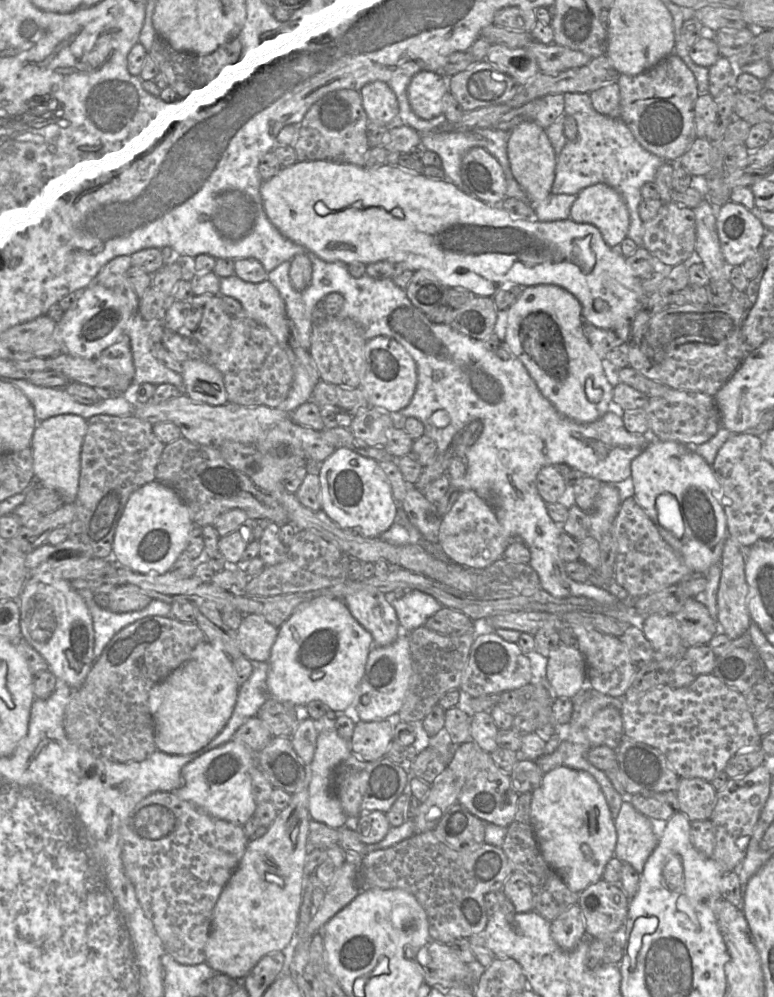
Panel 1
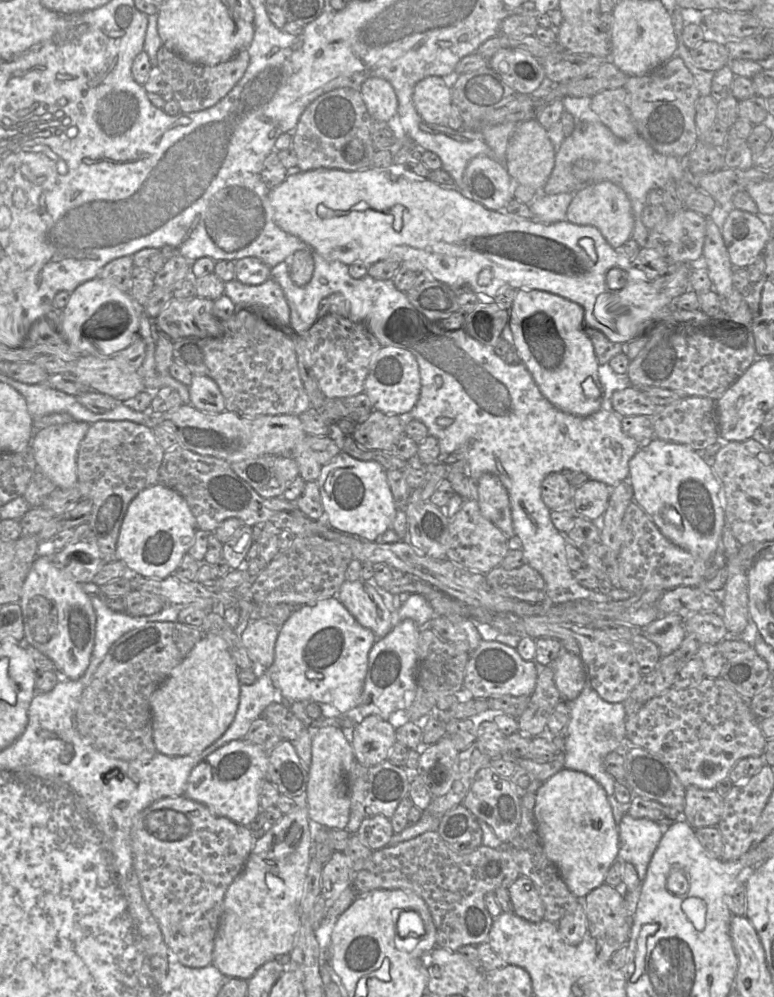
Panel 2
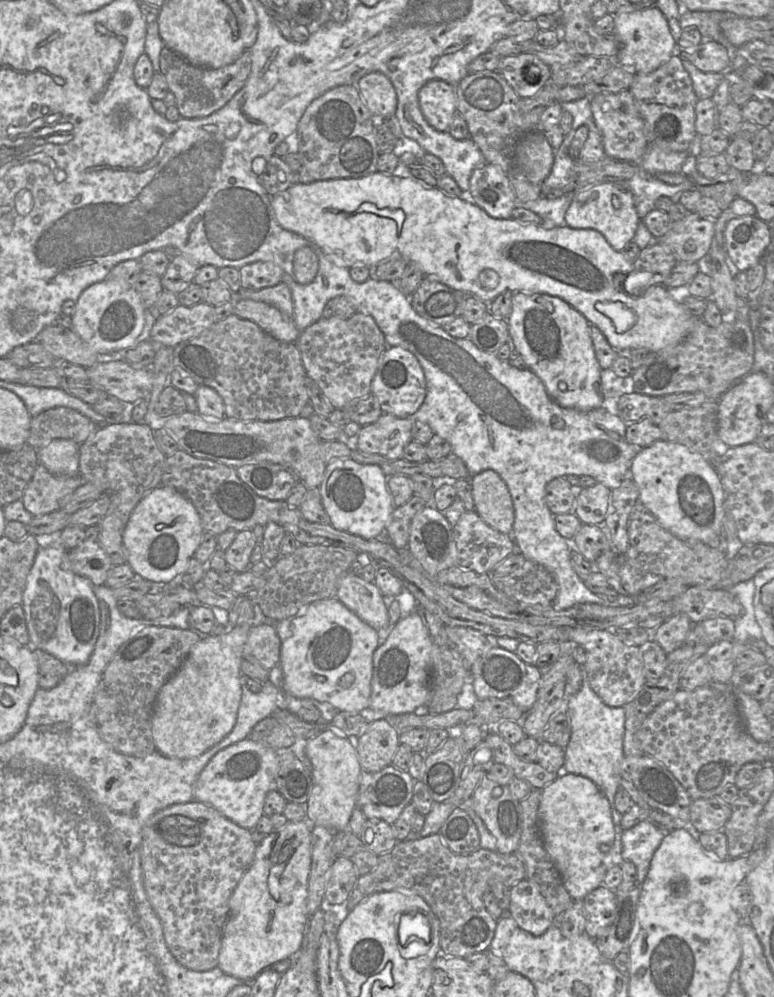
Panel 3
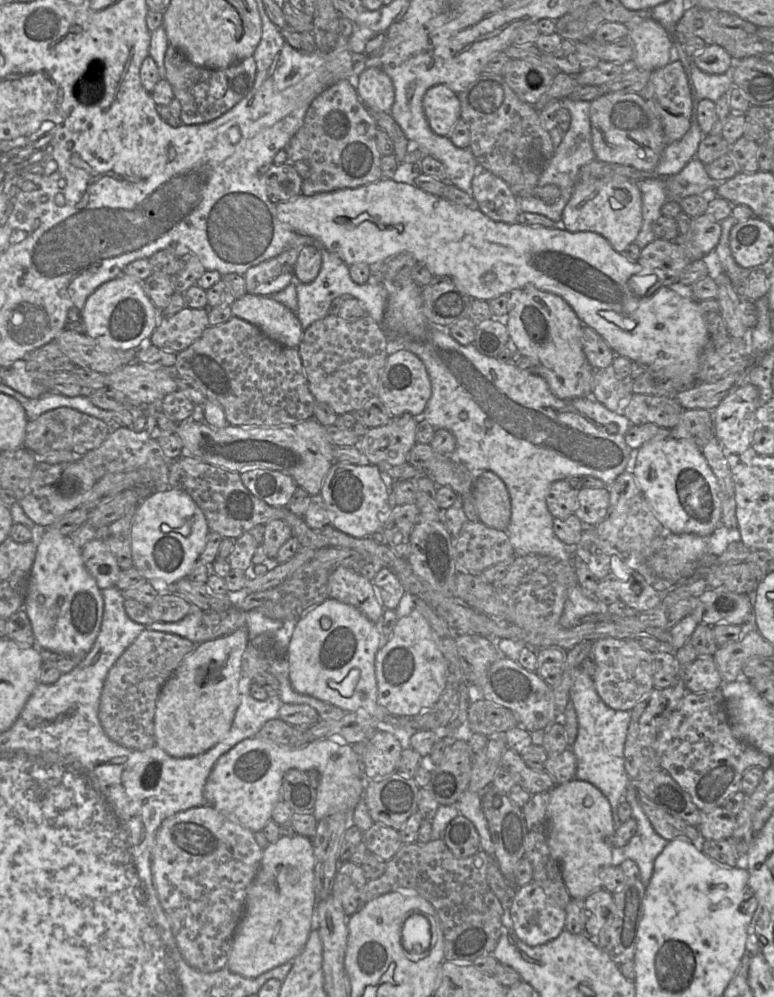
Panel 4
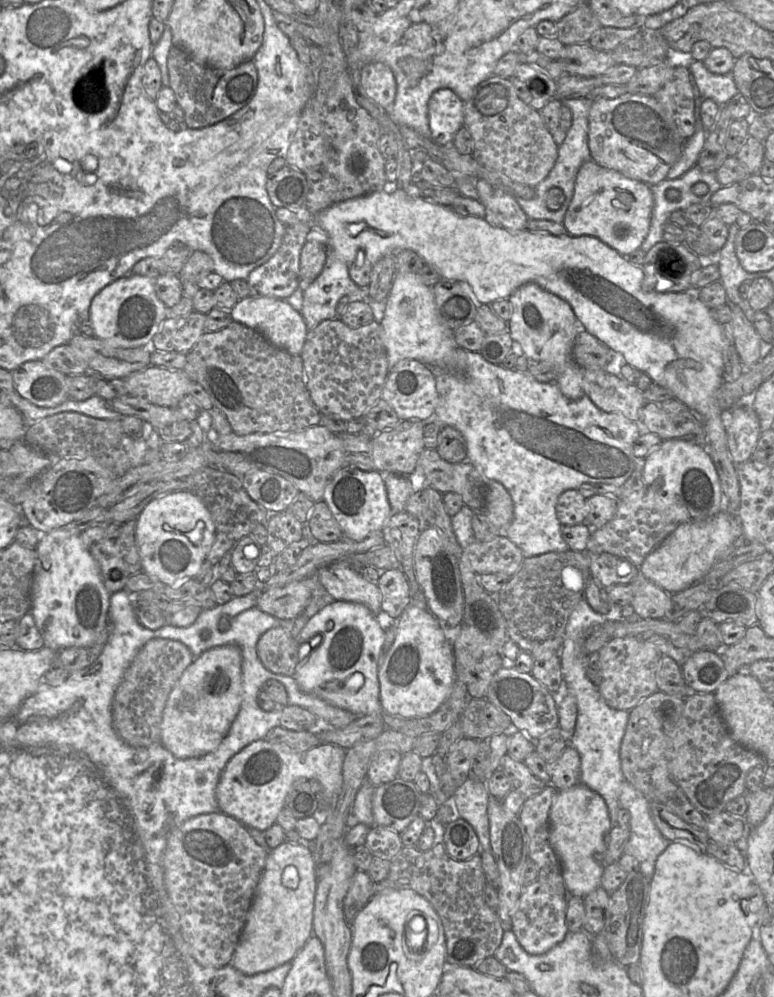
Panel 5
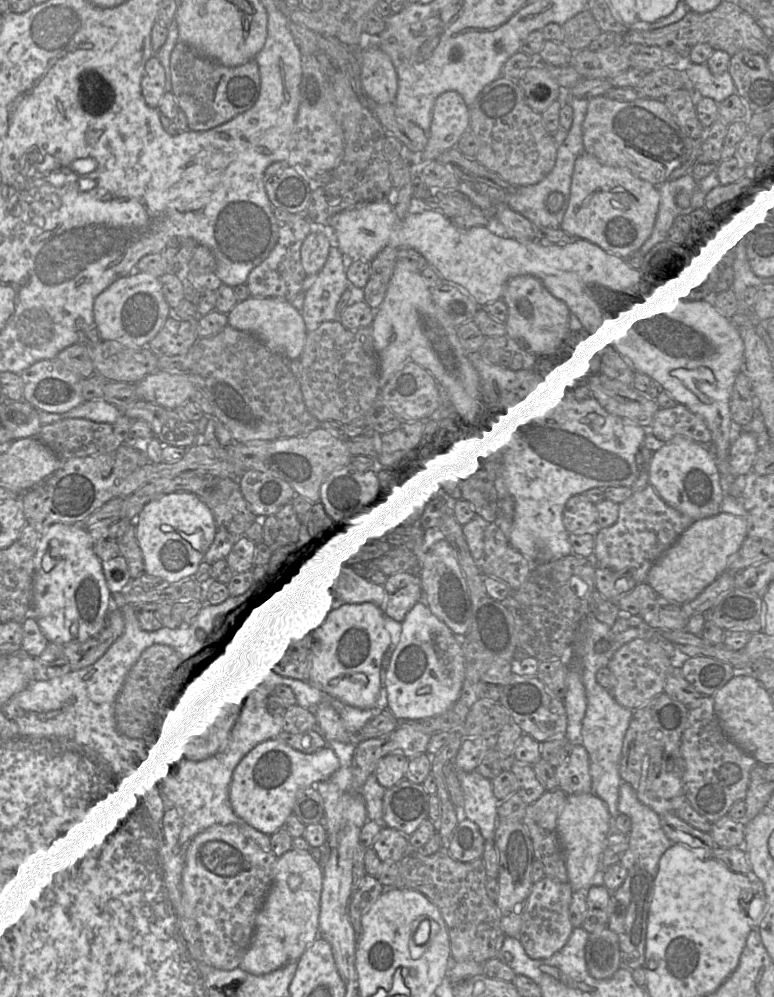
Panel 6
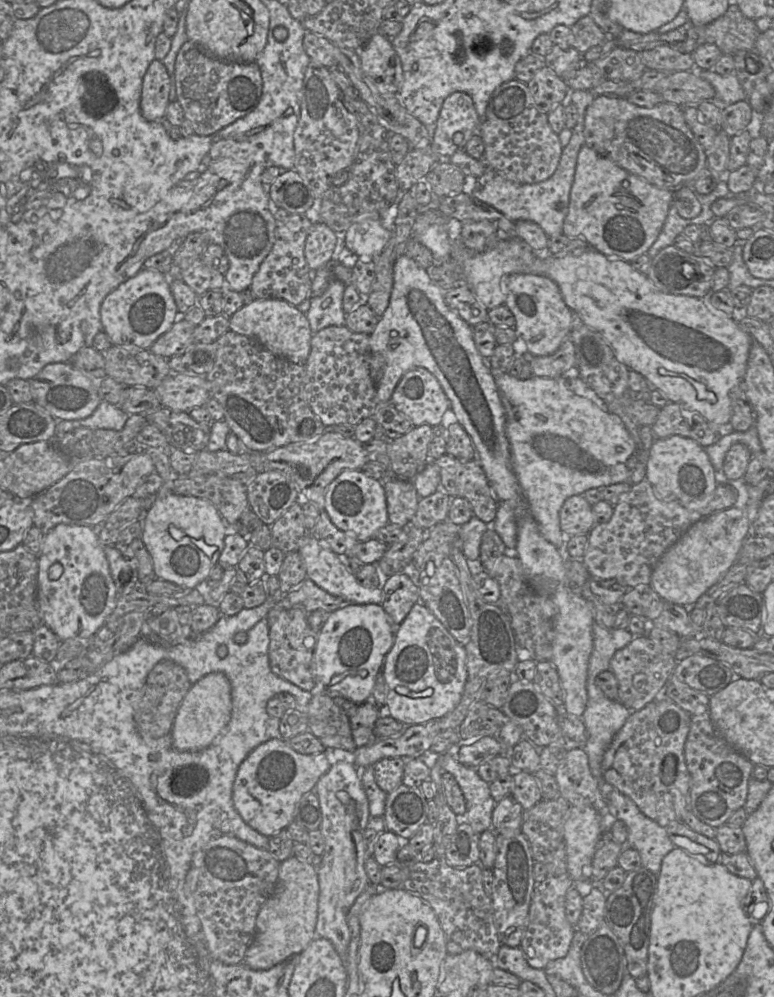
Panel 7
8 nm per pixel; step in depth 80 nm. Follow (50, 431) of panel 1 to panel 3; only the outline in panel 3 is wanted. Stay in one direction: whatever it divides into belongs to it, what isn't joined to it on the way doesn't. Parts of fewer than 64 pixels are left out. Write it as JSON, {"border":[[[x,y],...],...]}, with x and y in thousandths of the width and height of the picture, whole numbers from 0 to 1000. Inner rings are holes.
{"border":[[[71,440],[48,451],[49,462],[65,474],[81,477],[102,476],[102,446],[88,440]]]}

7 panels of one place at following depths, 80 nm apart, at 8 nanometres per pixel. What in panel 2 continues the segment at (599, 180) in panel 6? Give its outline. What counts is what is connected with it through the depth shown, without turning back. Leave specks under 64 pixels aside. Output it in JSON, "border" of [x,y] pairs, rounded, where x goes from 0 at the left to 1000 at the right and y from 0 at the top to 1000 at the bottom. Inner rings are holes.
{"border":[[[775,182],[745,191],[733,211],[733,219],[744,226],[760,226],[771,229],[786,245],[801,249],[815,239],[819,230],[819,217],[814,200],[809,193],[787,182]]]}

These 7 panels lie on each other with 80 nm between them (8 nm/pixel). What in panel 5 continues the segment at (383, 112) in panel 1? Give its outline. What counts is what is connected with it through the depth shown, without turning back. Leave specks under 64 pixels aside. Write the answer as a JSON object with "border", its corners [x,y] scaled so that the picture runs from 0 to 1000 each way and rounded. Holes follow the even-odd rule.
{"border":[[[479,62],[468,67],[464,85],[470,95],[492,108],[503,111],[506,107],[513,84],[506,70],[491,62]]]}

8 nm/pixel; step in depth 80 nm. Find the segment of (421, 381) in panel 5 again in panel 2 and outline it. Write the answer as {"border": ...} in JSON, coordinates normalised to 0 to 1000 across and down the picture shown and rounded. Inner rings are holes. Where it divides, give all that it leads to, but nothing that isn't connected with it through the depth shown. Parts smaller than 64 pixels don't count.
{"border":[[[491,343],[470,382],[469,393],[479,402],[483,412],[512,417],[526,415],[537,406],[543,391],[541,368],[532,355],[512,345]]]}

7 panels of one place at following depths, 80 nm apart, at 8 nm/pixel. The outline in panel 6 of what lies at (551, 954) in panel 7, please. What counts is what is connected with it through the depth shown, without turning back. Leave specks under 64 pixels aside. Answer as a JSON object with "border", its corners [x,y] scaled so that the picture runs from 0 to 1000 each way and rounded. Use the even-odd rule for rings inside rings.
{"border":[[[705,879],[689,887],[674,916],[671,936],[671,943],[686,962],[707,962],[733,946],[742,932],[735,922],[735,909],[740,895],[735,885],[724,886]]]}

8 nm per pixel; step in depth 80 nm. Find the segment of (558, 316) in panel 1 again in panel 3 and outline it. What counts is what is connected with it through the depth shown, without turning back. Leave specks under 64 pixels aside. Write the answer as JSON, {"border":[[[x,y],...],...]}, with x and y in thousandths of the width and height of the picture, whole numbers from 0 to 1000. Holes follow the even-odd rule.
{"border":[[[664,294],[661,313],[654,320],[668,353],[682,369],[702,383],[709,397],[725,408],[748,412],[775,409],[780,403],[776,389],[776,368],[769,356],[764,340],[762,324],[727,300],[702,294]]]}

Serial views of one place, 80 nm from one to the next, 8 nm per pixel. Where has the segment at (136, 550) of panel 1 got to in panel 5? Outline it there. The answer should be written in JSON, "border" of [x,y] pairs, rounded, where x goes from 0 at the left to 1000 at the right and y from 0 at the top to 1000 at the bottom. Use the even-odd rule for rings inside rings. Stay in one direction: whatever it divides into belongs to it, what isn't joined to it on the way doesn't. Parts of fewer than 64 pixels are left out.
{"border":[[[224,492],[195,502],[176,519],[174,544],[183,573],[214,588],[251,580],[266,563],[280,532],[273,516],[245,492]]]}

